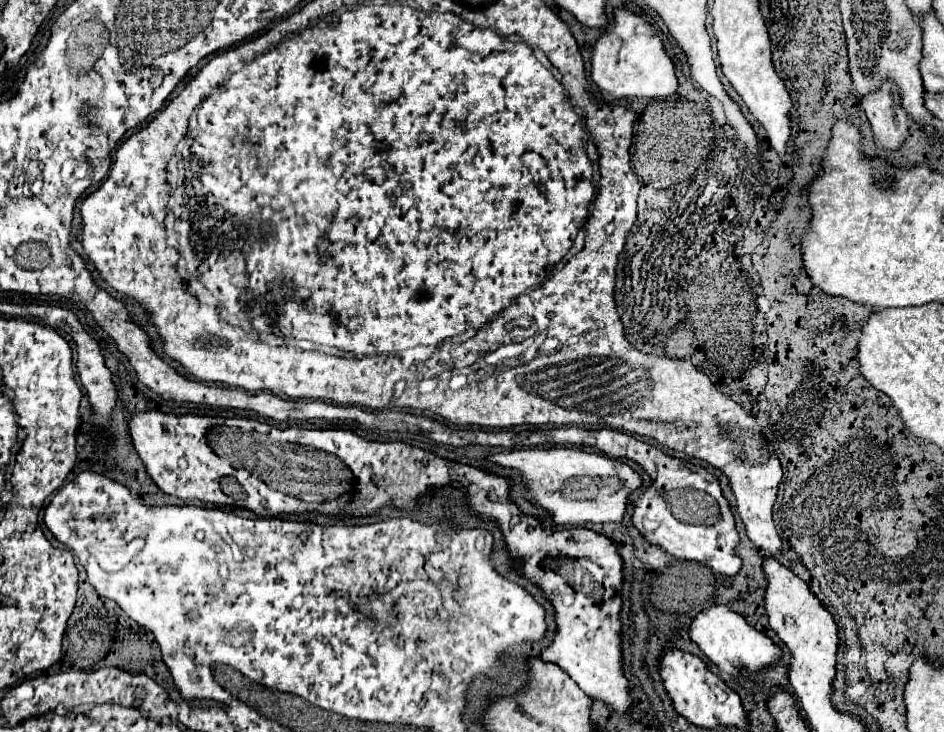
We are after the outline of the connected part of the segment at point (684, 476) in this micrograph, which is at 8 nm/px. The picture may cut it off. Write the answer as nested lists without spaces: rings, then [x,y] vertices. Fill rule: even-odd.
[[[582,430],[580,436],[582,438],[578,438],[578,444],[592,446],[602,454],[614,454],[614,458],[630,458],[638,462],[654,480],[652,486],[636,496],[632,516],[634,526],[648,542],[662,546],[676,558],[702,562],[718,574],[738,574],[738,570],[742,568],[742,558],[736,554],[740,538],[736,532],[734,514],[730,502],[722,494],[720,480],[712,472],[708,472],[704,466],[668,456],[660,448],[616,430]]]

